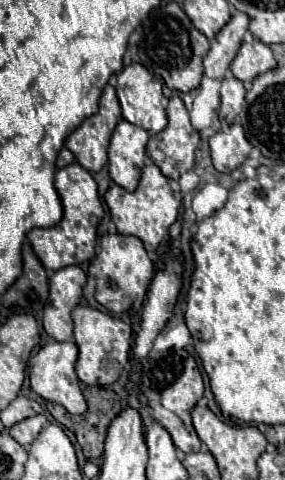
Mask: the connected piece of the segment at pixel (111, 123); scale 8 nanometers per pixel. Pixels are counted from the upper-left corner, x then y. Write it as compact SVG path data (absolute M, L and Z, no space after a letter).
M107 84L99 100L97 114L85 118L85 122L65 140L65 146L73 152L85 170L99 172L107 164L109 138L119 120L121 106L113 86Z

